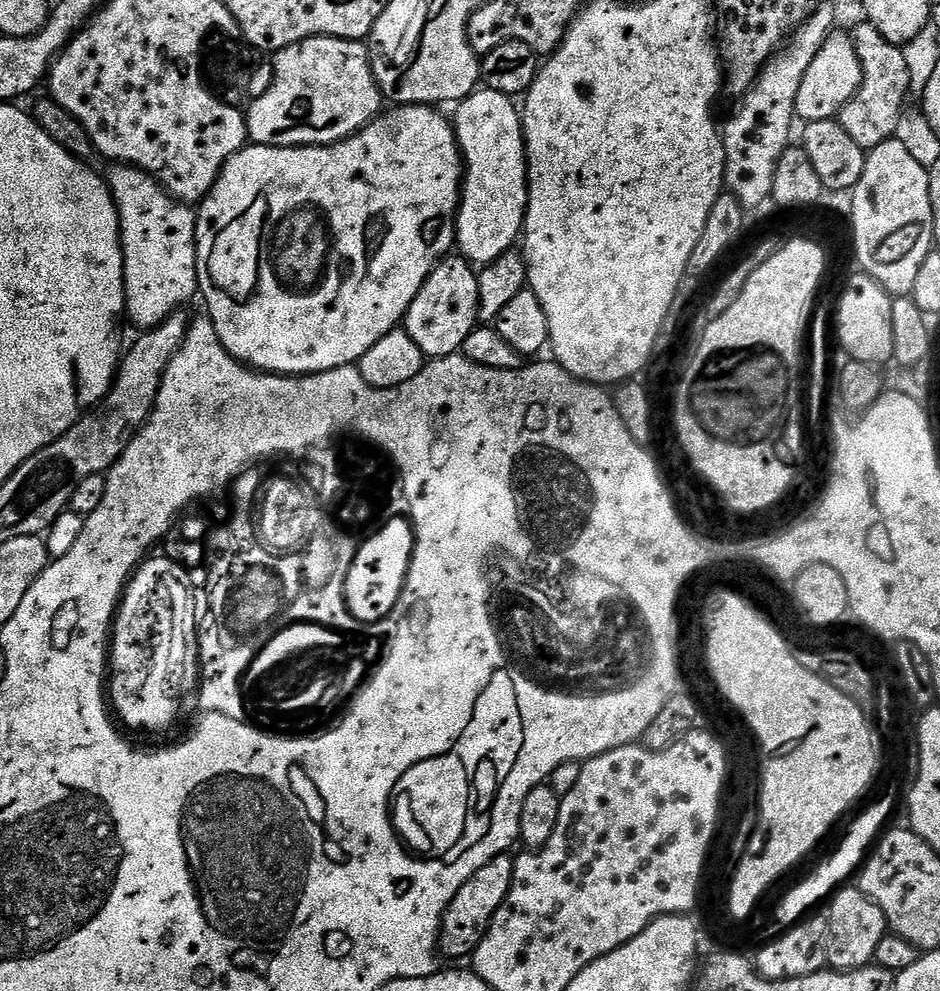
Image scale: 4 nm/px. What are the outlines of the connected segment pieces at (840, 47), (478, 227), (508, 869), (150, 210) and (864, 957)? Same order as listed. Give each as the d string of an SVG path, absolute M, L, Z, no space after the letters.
M833 30L826 42L822 42L822 50L818 50L814 62L810 62L810 70L806 70L806 78L802 78L802 86L798 86L796 115L804 124L837 119L862 82L862 66L852 37L847 31L840 31Z
M489 88L479 90L455 105L456 141L464 162L464 179L460 189L460 207L456 209L456 242L459 255L473 266L492 264L502 254L513 251L512 244L521 239L524 230L524 211L528 208L528 155L524 149L522 112L514 105L513 97L504 96Z
M505 854L490 858L462 890L450 902L443 920L440 922L440 942L438 952L441 957L448 960L460 960L471 957L476 947L482 942L486 930L490 930L490 922L494 914L498 914L498 906L506 902L506 894L510 894L510 886L514 882L515 859L511 855Z
M116 164L111 168L106 183L119 214L125 315L138 330L156 328L199 291L196 212L173 199L147 172L131 165Z
M844 886L831 897L827 905L826 954L828 955L827 967L834 972L849 972L865 968L867 964L873 963L878 950L878 942L889 935L890 929L886 914L872 901L859 886Z

